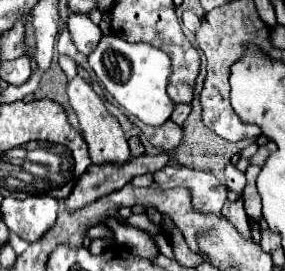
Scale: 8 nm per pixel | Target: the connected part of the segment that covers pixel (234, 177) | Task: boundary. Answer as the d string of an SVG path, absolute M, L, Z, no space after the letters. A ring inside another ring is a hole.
M228 165L224 169L224 175L226 175L226 187L228 187L228 191L234 191L236 195L240 195L242 189L244 189L244 185L246 185L244 173L240 173L234 165Z

